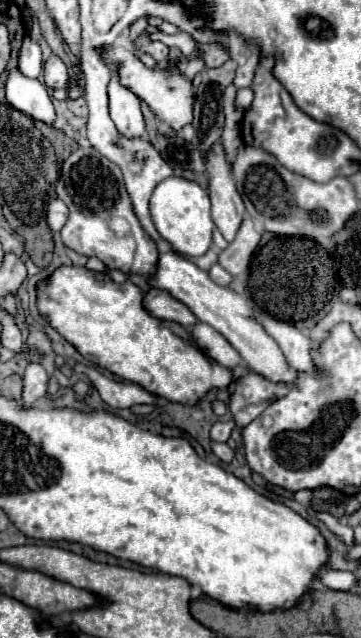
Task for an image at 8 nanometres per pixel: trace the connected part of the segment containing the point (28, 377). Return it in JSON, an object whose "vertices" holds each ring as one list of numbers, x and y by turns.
{"vertices":[[29,363,23,375,23,393,21,393,21,405,25,409,31,409,37,405,41,397,47,393,47,373,39,363]]}

